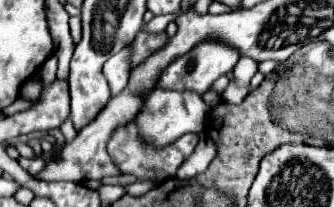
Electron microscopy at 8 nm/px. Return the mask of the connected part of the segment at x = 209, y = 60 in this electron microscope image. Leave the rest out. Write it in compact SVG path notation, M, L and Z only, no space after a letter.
M204 40L204 42L196 44L190 52L182 54L174 62L170 62L168 68L164 68L158 86L160 88L180 88L180 90L182 88L192 88L192 90L204 94L216 78L234 70L238 58L240 58L240 52L236 48L232 48L228 44L222 44L222 42L216 42L216 40Z

